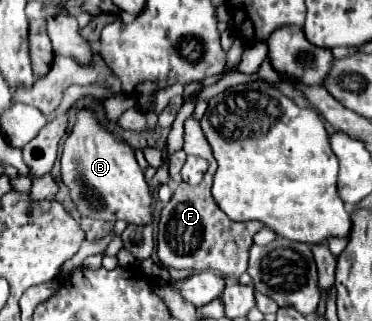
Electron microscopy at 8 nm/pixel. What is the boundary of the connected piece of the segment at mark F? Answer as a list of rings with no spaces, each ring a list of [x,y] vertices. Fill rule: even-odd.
[[[186,119],[184,123],[183,150],[187,155],[206,157],[210,163],[210,169],[200,185],[192,187],[182,183],[174,191],[168,205],[162,209],[160,221],[158,221],[158,259],[166,267],[196,269],[196,271],[212,269],[222,273],[224,277],[238,279],[248,267],[248,247],[252,245],[252,235],[260,231],[264,225],[260,221],[234,223],[216,205],[210,193],[210,187],[212,187],[212,179],[218,163],[212,155],[212,147],[208,145],[208,139],[200,129],[200,123],[194,119]]]

